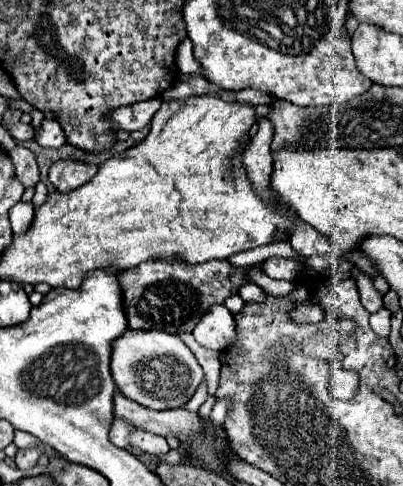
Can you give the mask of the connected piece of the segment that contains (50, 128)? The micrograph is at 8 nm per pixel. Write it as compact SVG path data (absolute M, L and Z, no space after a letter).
M43 120L41 126L35 130L35 142L49 148L59 148L65 144L65 134L57 120Z

